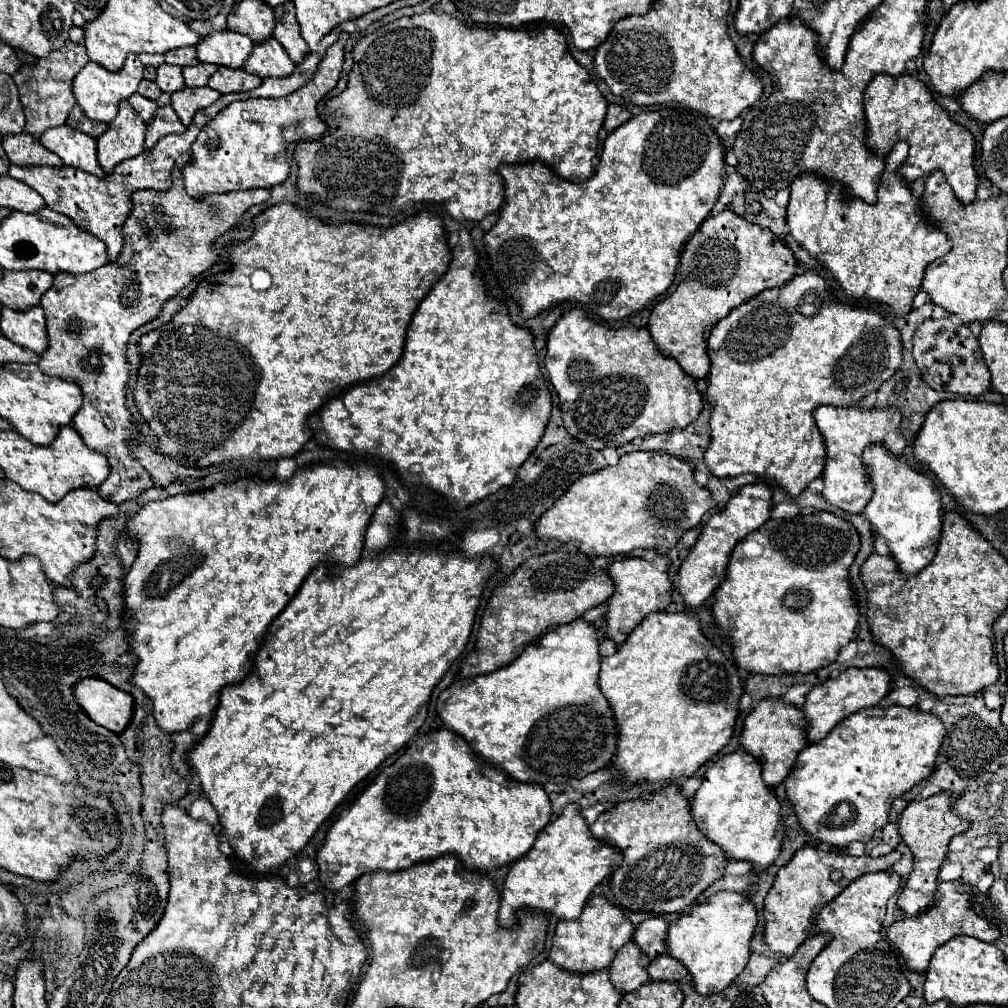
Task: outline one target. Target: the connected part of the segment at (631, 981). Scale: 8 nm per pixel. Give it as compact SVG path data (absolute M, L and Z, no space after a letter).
M630 941L626 943L610 965L610 981L620 993L630 993L642 987L648 981L648 967L650 959L638 951L638 947Z

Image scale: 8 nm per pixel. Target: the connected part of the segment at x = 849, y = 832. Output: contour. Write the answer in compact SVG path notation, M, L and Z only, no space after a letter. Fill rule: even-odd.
M870 707L846 717L834 727L834 731L830 731L830 735L826 735L826 739L806 745L802 753L798 753L796 765L784 781L788 801L798 815L800 827L812 837L812 841L826 843L834 849L844 849L854 841L868 843L874 831L886 825L892 801L932 773L942 735L942 721L936 715L922 713L914 707Z

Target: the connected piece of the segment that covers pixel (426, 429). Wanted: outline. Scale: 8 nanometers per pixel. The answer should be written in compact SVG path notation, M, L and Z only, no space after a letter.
M462 229L460 231L460 241L456 243L456 247L452 249L452 261L450 261L450 267L448 271L442 275L442 279L430 289L430 293L424 297L424 301L418 305L412 321L410 321L410 327L408 327L408 333L406 333L406 343L404 343L404 353L402 353L402 359L390 369L386 371L384 375L372 379L372 381L366 381L366 383L360 383L360 385L354 385L350 387L348 391L342 393L342 399L332 399L326 403L324 409L320 409L320 413L314 415L314 437L316 441L320 441L322 447L326 449L334 449L334 451L358 451L362 455L372 455L372 457L378 457L382 461L388 461L396 467L398 475L402 477L404 485L406 487L426 487L430 491L436 491L440 495L446 497L448 501L448 507L450 509L464 509L472 503L478 503L482 499L486 499L490 493L498 491L500 487L506 487L506 485L512 485L514 479L516 479L516 473L520 469L520 465L524 463L524 459L528 459L528 455L536 449L542 433L544 433L544 427L550 419L550 409L552 409L552 399L550 399L550 391L548 391L548 385L544 381L544 375L538 367L538 359L536 359L536 349L534 349L534 337L530 331L522 329L522 327L516 327L510 317L508 317L508 311L492 297L488 297L482 289L482 281L480 281L480 275L476 273L476 265L478 265L478 255L472 247L472 239L470 235Z

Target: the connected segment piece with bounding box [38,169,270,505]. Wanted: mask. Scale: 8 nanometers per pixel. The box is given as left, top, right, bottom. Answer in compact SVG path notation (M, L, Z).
M172 171L172 187L166 191L152 191L140 189L132 193L132 211L122 225L124 233L124 247L120 257L114 263L106 263L100 269L94 269L84 275L70 275L60 271L54 275L52 287L42 295L40 305L46 313L46 329L48 329L48 347L40 355L38 367L46 375L60 377L64 381L74 381L82 393L84 401L78 413L72 419L74 429L86 441L86 445L102 455L106 455L112 471L108 479L100 485L100 495L106 501L116 505L136 499L144 489L152 485L150 475L146 469L130 457L130 443L132 443L132 415L126 409L126 381L128 381L128 361L126 361L126 343L130 333L144 325L146 321L154 319L164 305L164 301L176 295L190 279L200 275L202 271L210 269L218 261L218 253L210 251L212 241L226 233L232 225L242 219L242 213L258 203L270 199L268 189L246 189L246 191L232 191L232 193L218 193L218 195L204 195L202 199L194 199L186 193L182 183L182 171Z

